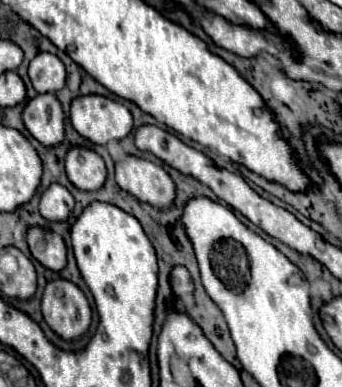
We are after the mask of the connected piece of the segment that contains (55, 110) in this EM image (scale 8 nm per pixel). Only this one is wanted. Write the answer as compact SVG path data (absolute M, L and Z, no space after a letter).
M53 93L31 99L23 109L23 123L45 147L55 147L65 141L65 115Z

